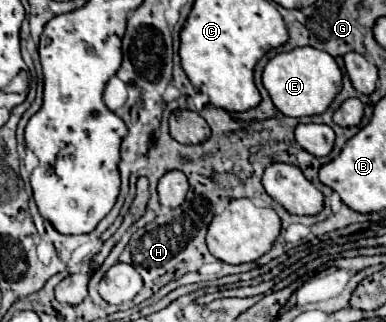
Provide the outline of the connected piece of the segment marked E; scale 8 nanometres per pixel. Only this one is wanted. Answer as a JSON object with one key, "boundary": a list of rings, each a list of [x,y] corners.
{"boundary":[[[295,48],[267,62],[263,68],[263,86],[277,110],[285,116],[315,116],[323,114],[341,90],[341,70],[327,52],[317,48]]]}

